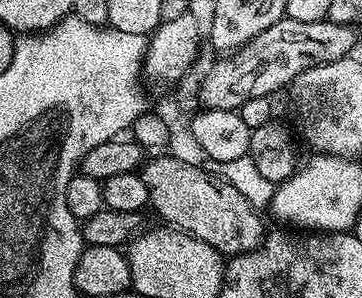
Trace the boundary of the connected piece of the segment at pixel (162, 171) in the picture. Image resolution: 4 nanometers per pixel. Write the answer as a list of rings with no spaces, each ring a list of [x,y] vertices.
[[[166,156],[151,157],[154,159],[149,159],[140,173],[144,184],[148,184],[150,206],[166,221],[163,223],[212,244],[223,256],[243,254],[262,245],[264,229],[259,207],[248,204],[229,180],[182,158],[162,157]]]

